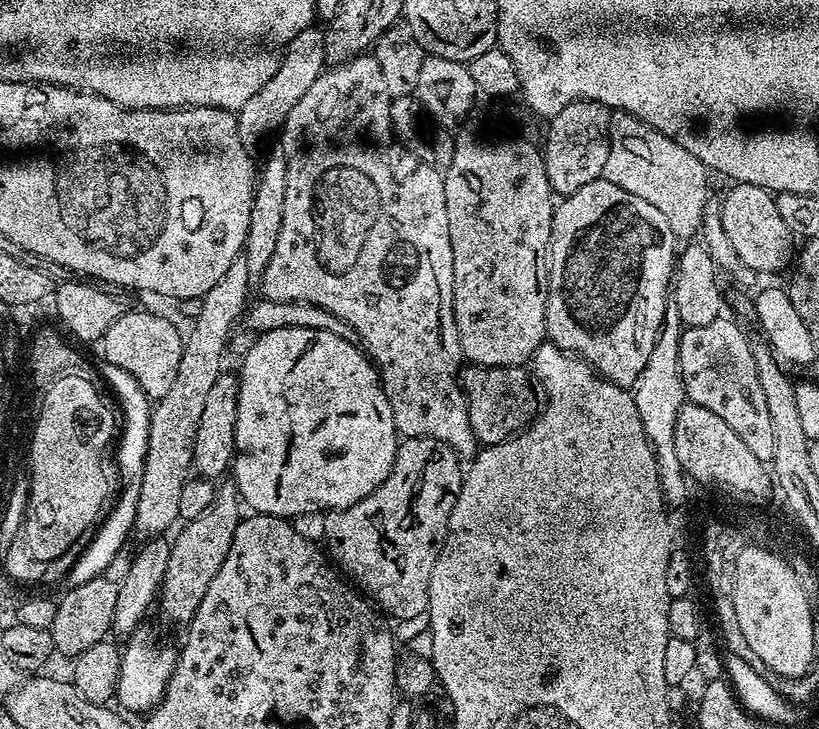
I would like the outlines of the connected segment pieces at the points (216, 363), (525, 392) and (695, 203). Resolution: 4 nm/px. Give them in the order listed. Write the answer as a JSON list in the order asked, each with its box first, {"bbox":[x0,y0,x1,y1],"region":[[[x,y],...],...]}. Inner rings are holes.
[{"bbox":[132,254,254,542],"region":[[[243,254],[234,258],[230,262],[226,274],[218,278],[218,283],[210,286],[210,290],[205,296],[200,297],[196,312],[196,321],[192,324],[192,329],[186,332],[184,349],[182,350],[182,362],[178,362],[178,374],[174,378],[174,383],[170,386],[166,398],[155,401],[150,408],[150,426],[148,427],[148,445],[146,446],[146,458],[144,459],[144,469],[142,470],[142,486],[138,486],[138,506],[134,514],[132,532],[137,541],[143,542],[153,538],[160,538],[165,535],[164,531],[180,520],[180,505],[182,486],[190,479],[194,472],[192,459],[194,458],[194,442],[198,438],[198,421],[202,419],[202,410],[206,403],[206,397],[214,382],[218,382],[224,364],[224,351],[228,348],[228,335],[232,332],[232,327],[238,324],[246,311],[249,303],[248,291],[254,288],[254,282],[250,278],[250,270],[246,266],[246,258]]]},{"bbox":[462,366,538,445],"region":[[[468,366],[463,369],[462,383],[464,394],[468,397],[470,426],[481,445],[501,444],[504,440],[511,440],[513,436],[525,431],[538,415],[538,388],[527,367]]]},{"bbox":[603,112,710,238],"region":[[[628,112],[611,113],[608,133],[610,154],[606,158],[603,179],[614,182],[614,186],[622,186],[622,190],[630,190],[630,194],[638,194],[638,198],[646,198],[646,202],[655,206],[666,222],[670,222],[670,230],[674,230],[677,238],[695,237],[704,223],[704,212],[710,203],[709,169],[698,162],[690,150],[678,146],[678,142],[666,138]]]}]

